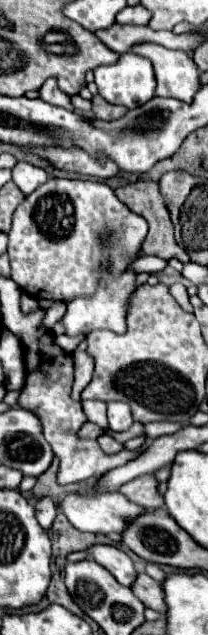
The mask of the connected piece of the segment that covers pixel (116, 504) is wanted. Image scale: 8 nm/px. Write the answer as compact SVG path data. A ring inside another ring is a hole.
M120 492L66 494L62 510L74 528L98 534L122 534L130 522L146 514L142 506L132 504Z

